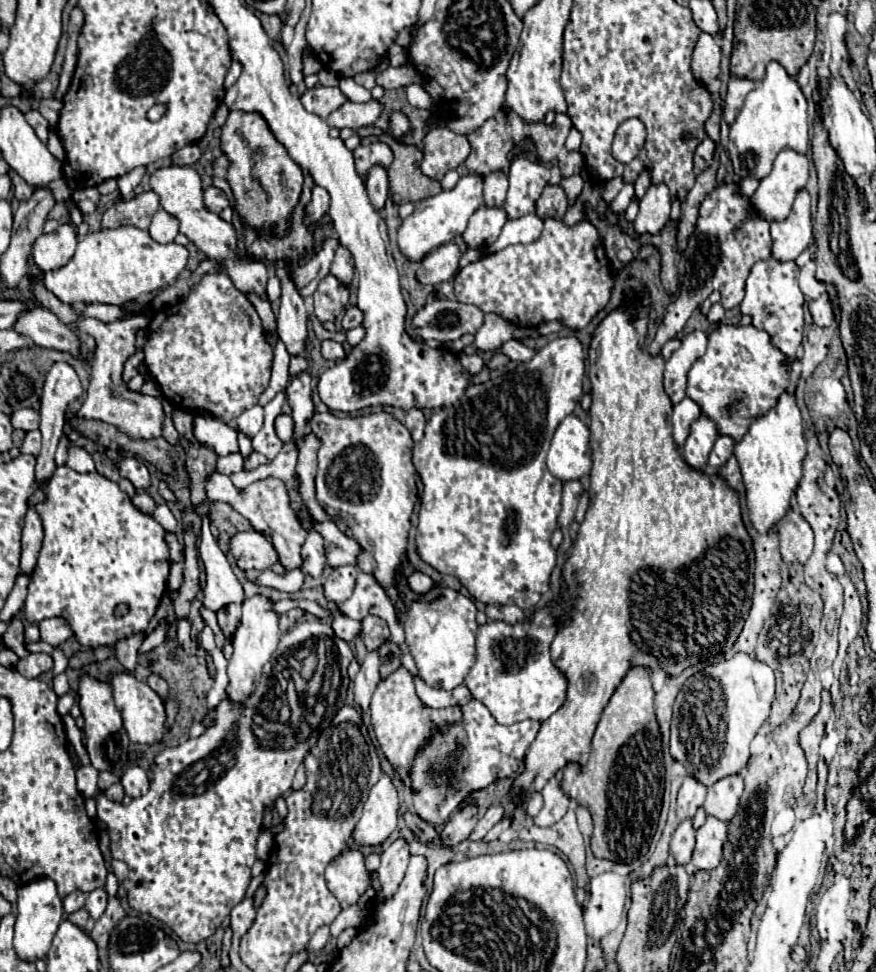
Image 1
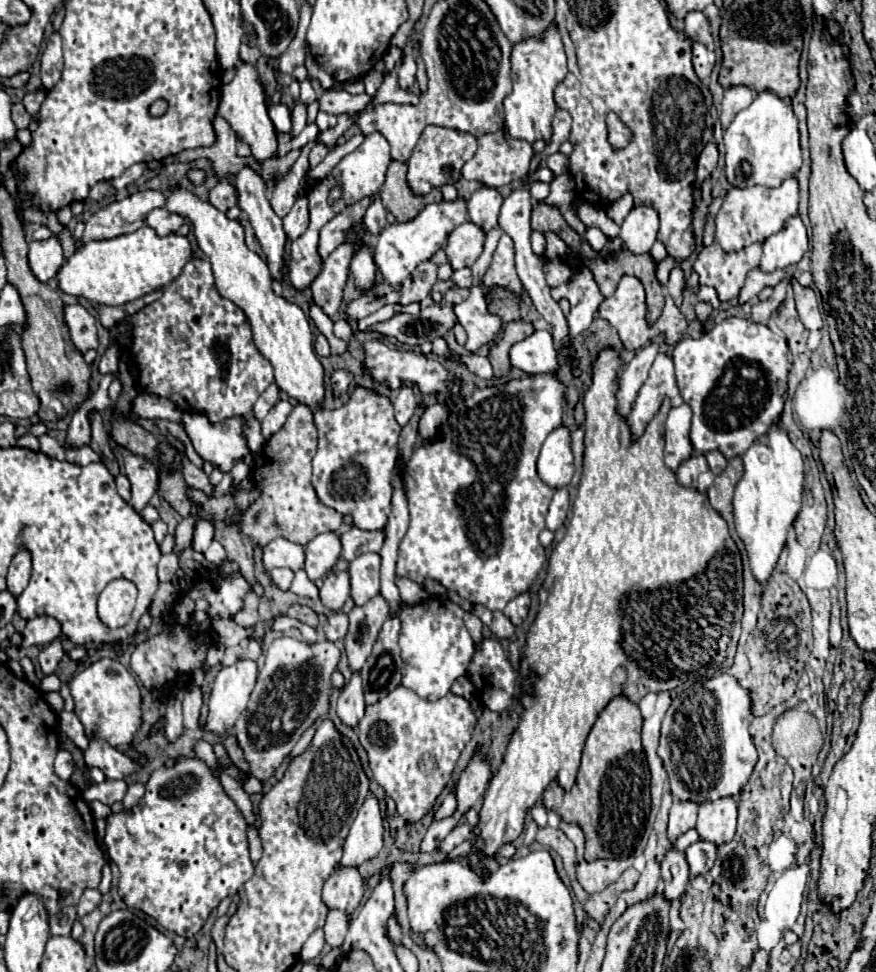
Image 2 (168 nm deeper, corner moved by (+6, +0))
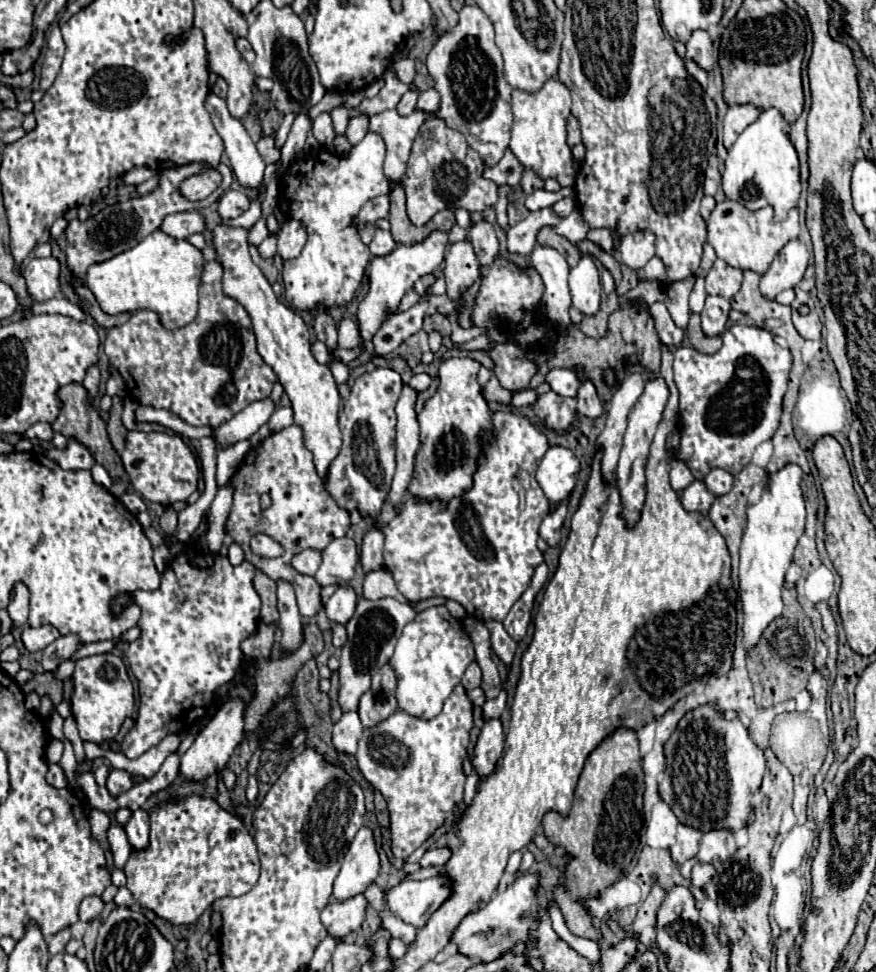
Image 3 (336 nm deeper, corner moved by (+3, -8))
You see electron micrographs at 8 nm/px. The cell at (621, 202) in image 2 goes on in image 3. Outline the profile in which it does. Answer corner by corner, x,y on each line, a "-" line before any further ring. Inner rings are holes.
589,230
585,238
591,240
593,244
601,246
605,252
613,254
613,242
615,242
615,240
611,240
611,232
607,232
607,230

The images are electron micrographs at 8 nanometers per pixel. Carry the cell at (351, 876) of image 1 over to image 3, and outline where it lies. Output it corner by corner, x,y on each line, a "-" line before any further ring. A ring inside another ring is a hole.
363,894
345,900
343,904
331,900
327,908
321,912
321,922
327,928
329,936
333,936
335,940
343,940
347,934
361,928
365,910
367,910
367,900

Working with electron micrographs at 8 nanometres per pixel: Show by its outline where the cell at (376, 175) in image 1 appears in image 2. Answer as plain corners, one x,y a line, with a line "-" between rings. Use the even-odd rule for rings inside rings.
378,194
372,196
372,202
370,206
366,208
366,214
364,214
364,226
366,230
370,230
372,234
380,234
382,228
386,226
386,208
382,206
382,200

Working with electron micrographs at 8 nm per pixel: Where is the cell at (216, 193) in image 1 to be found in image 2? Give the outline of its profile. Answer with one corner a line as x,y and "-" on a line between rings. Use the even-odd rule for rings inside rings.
226,180
218,182
218,184
210,190
210,204
216,206
220,212
226,212
228,208
236,206
236,204
238,204
236,188
234,188
230,182
226,182

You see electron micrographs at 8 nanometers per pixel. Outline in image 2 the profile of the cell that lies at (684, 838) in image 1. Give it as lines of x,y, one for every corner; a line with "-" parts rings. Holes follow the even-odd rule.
670,848
662,860
662,878
664,878
664,896
676,900
684,894
688,884
688,862
684,852

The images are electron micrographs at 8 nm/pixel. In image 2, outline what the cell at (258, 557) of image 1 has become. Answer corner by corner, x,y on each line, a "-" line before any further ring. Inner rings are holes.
276,538
262,548
262,562
266,570
272,570
276,566
286,566
296,572
304,566
304,546
288,542
284,538

